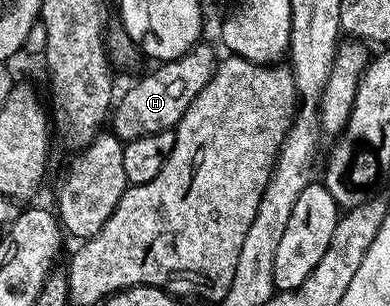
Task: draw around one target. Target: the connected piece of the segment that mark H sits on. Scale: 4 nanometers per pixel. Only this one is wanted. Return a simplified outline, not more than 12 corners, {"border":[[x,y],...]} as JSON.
{"border":[[206,42],[114,101],[124,142],[172,131],[215,73]]}

